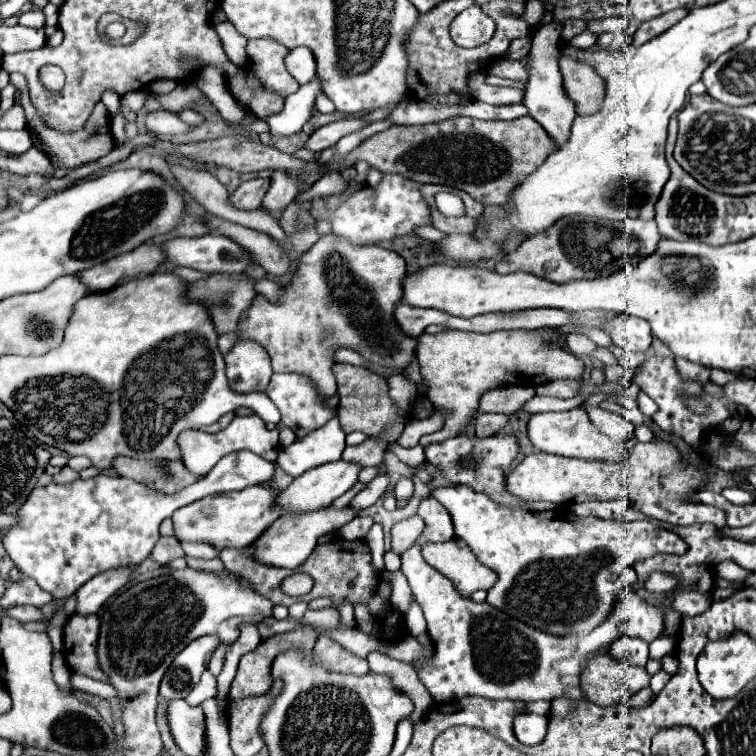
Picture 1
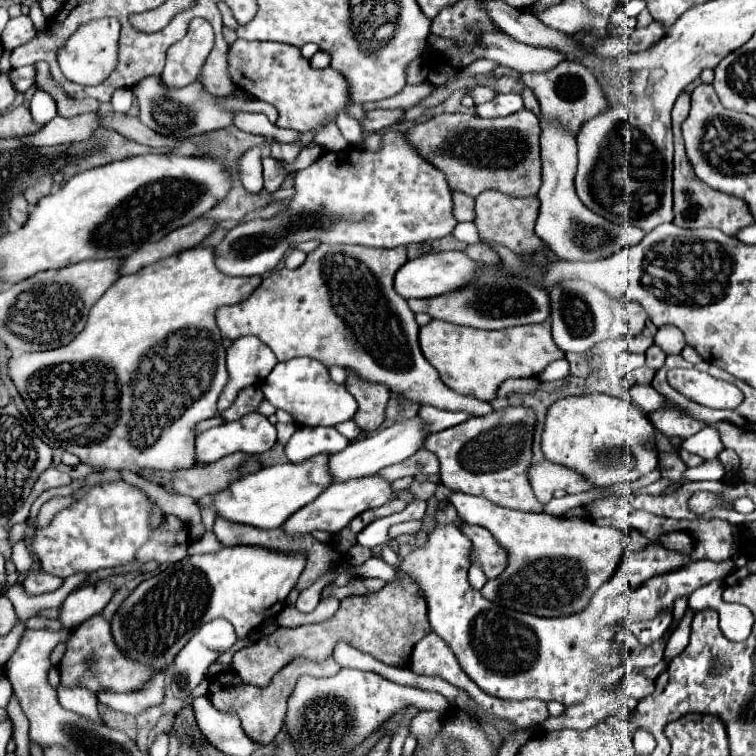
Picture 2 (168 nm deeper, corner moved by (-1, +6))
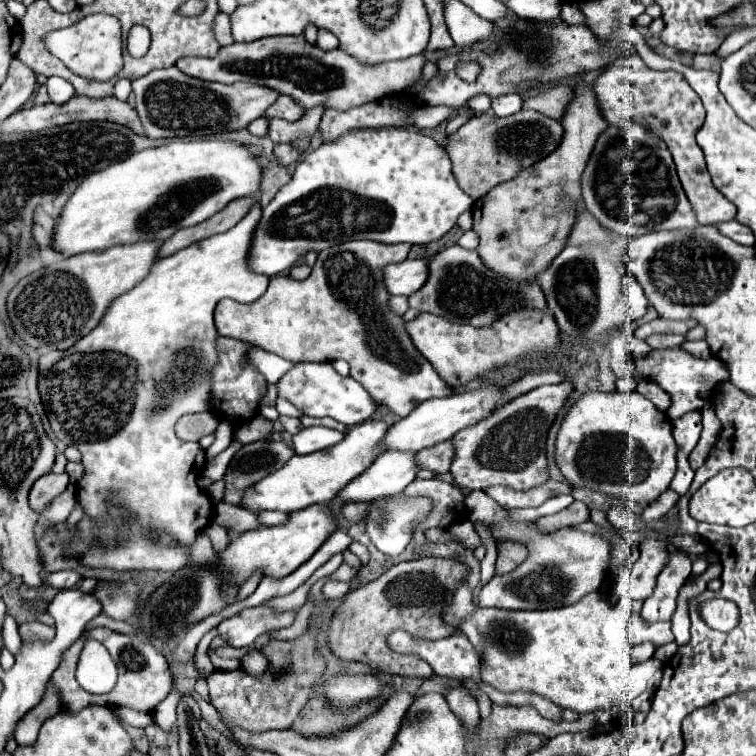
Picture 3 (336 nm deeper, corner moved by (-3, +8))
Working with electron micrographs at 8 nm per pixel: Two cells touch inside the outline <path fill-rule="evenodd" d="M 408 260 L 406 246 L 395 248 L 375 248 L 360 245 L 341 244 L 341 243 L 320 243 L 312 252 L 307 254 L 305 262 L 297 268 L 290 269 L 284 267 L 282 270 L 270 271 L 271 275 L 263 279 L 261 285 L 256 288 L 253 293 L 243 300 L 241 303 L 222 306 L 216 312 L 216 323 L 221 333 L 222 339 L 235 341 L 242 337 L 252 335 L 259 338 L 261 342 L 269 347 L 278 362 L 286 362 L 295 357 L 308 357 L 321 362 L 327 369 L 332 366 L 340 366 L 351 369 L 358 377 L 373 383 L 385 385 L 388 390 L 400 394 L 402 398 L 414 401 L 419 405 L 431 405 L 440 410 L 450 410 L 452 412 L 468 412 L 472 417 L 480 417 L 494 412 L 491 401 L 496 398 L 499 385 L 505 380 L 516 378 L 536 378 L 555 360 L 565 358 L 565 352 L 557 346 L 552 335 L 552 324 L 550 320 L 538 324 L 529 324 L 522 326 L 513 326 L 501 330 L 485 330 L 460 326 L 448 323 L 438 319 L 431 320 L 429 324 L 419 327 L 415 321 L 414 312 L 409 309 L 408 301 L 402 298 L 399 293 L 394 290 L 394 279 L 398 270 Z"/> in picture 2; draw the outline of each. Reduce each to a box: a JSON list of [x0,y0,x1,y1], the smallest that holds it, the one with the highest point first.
[[216,243,494,417],[419,319,566,403]]

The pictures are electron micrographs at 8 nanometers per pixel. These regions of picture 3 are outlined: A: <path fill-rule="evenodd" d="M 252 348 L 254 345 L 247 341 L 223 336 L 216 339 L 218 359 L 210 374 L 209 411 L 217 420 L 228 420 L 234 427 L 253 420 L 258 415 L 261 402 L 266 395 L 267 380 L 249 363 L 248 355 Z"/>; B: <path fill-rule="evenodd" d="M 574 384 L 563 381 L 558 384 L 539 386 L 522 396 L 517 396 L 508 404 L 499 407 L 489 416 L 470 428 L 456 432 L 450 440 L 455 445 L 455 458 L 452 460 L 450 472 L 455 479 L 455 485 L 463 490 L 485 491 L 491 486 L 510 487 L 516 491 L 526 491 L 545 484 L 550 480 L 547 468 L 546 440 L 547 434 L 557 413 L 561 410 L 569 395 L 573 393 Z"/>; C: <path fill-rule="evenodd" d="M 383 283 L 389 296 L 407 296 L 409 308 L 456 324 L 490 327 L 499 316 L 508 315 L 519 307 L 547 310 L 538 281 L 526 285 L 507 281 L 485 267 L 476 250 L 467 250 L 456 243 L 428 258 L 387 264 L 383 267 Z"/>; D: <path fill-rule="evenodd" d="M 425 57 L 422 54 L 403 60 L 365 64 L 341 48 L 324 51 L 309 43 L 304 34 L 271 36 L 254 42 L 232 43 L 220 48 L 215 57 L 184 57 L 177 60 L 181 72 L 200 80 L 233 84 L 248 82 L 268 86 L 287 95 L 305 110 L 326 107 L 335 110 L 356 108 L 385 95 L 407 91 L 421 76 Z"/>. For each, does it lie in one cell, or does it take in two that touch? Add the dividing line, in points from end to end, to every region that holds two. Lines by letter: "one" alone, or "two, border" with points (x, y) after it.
A: one
B: one
C: two, border (427, 258), (428, 275), (426, 280), (423, 285), (408, 297)
D: one

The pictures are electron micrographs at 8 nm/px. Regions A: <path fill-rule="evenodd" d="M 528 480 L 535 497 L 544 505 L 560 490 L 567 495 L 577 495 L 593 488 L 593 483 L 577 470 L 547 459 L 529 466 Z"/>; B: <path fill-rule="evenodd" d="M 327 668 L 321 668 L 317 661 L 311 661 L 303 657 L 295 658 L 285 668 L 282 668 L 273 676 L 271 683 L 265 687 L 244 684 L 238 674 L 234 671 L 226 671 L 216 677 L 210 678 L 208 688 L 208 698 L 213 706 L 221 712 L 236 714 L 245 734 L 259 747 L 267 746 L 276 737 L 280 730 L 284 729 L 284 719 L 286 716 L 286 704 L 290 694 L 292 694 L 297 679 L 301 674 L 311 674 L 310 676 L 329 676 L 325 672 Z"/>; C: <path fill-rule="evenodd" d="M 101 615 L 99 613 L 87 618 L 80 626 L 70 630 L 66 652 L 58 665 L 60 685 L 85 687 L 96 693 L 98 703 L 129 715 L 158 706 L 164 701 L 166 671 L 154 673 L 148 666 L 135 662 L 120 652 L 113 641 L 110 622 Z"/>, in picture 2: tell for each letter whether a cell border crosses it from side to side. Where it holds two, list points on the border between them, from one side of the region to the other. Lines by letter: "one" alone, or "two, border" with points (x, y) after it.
A: one
B: one
C: two, border (153, 672), (139, 687), (132, 691), (114, 691), (106, 688), (100, 689), (96, 693)

